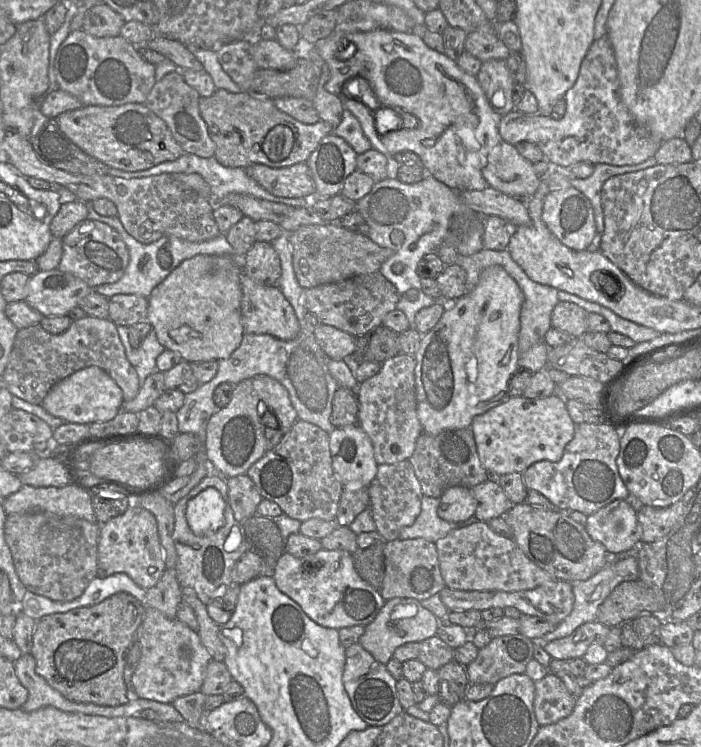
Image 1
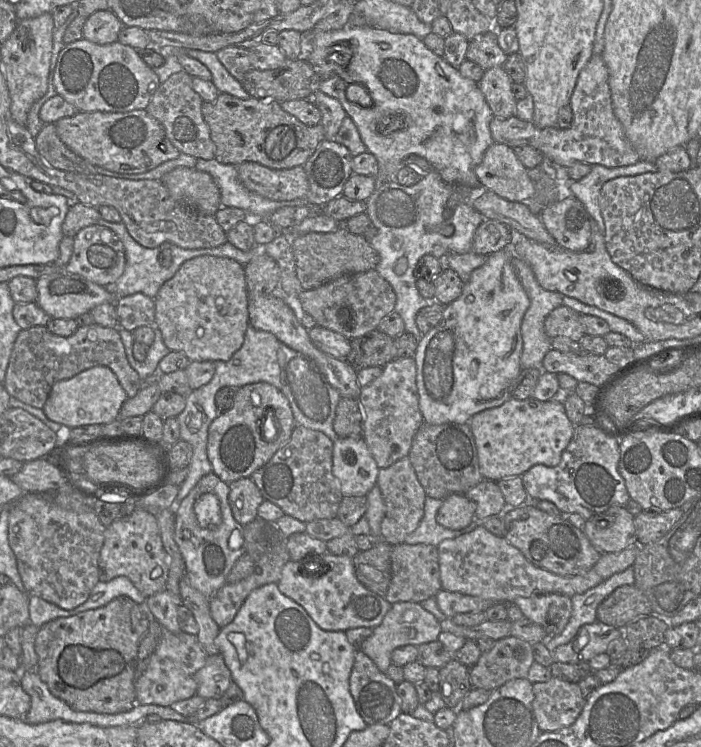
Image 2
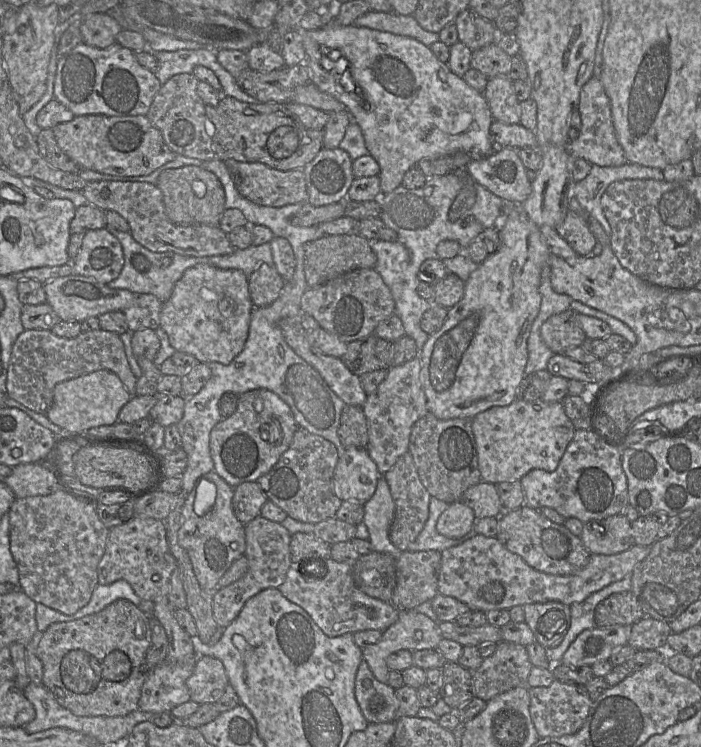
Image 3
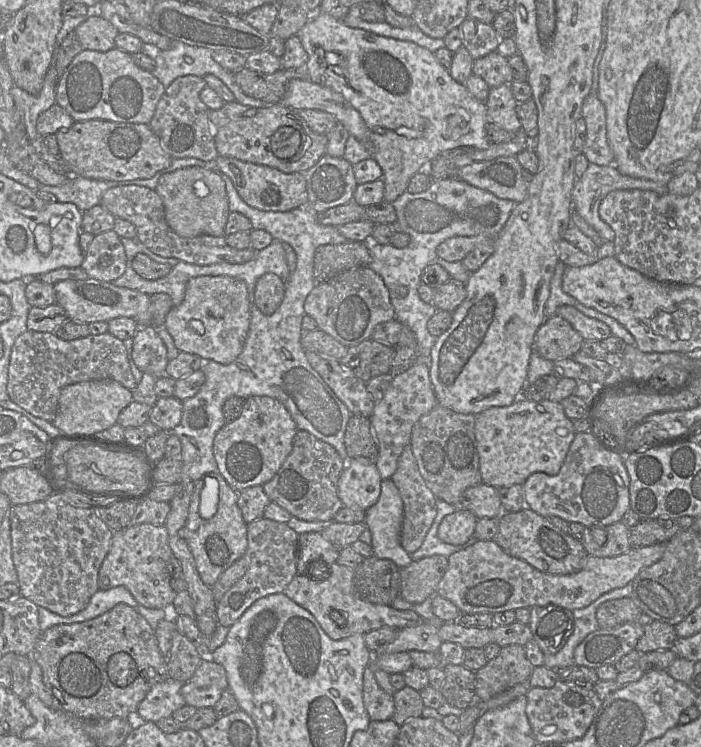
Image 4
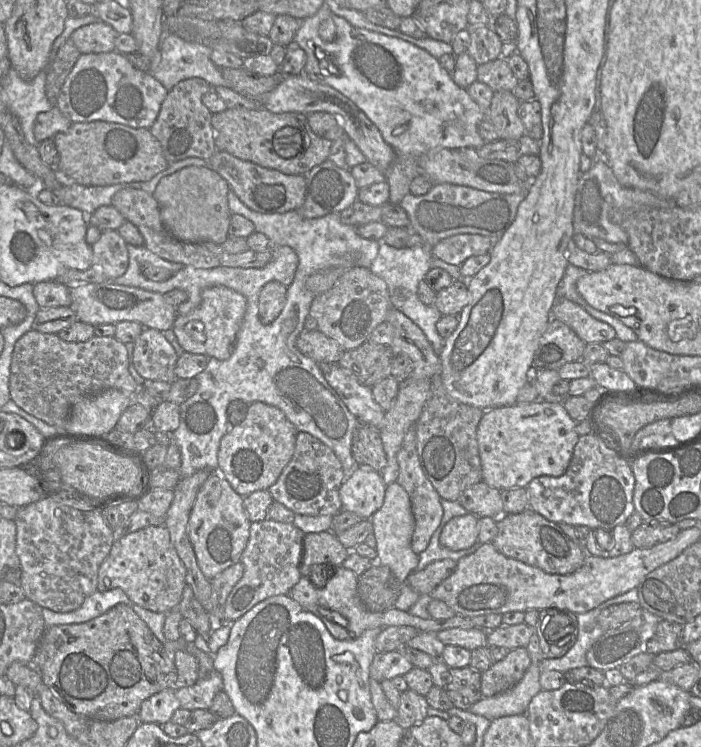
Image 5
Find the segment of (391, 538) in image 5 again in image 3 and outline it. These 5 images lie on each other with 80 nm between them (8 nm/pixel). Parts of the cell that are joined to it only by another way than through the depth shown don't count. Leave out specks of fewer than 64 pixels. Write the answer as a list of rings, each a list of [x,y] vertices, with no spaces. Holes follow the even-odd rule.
[[[381,477],[378,480],[374,495],[364,504],[363,522],[369,531],[369,541],[378,552],[389,553],[397,559],[402,553],[390,540],[389,532],[395,515],[395,504],[392,499],[387,481]]]

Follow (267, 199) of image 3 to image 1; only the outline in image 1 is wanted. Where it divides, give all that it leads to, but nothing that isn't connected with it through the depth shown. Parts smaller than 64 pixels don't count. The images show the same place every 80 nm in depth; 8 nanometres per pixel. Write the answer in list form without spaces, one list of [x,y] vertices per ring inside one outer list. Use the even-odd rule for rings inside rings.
[[[305,162],[282,168],[252,164],[245,169],[259,185],[275,196],[297,199],[316,197],[315,182]]]

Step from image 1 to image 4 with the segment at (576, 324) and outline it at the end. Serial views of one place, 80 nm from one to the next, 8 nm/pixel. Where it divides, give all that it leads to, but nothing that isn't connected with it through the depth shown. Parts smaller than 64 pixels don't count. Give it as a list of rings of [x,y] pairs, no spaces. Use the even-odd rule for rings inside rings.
[[[555,314],[546,319],[538,329],[534,350],[541,357],[554,362],[572,358],[581,351],[583,342],[584,338],[580,333],[567,320]]]

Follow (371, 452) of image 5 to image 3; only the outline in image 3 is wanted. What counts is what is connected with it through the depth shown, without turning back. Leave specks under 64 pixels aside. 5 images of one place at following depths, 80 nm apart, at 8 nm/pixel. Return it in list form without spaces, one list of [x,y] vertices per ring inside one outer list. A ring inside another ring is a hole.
[[[344,406],[338,428],[338,436],[344,447],[366,449],[369,441],[368,425],[362,407]]]

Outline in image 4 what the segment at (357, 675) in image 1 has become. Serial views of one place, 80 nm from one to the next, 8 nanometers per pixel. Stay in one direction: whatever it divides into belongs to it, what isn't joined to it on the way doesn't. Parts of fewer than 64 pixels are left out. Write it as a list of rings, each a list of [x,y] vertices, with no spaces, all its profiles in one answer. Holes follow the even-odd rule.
[[[370,666],[363,673],[363,702],[371,721],[385,721],[393,717],[394,697],[378,685]]]

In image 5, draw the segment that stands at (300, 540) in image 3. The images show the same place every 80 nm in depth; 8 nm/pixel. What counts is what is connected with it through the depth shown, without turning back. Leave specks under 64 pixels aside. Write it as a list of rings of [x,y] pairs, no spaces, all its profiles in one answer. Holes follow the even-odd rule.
[[[332,531],[306,533],[300,562],[301,576],[309,578],[311,582],[317,581],[317,579],[322,580],[324,575],[321,575],[321,571],[323,570],[313,572],[312,569],[315,567],[330,570],[332,576],[337,567],[342,567],[350,552],[351,550],[344,547]]]

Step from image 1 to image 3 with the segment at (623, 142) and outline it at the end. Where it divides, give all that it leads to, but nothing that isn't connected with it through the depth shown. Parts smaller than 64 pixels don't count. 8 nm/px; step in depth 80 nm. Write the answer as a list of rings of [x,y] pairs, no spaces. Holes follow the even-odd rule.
[[[592,76],[581,88],[578,111],[581,117],[580,134],[566,145],[570,159],[583,158],[591,165],[602,167],[621,166],[628,163],[613,125],[610,99],[599,77]],[[494,120],[490,126],[490,135],[496,147],[519,149],[523,147],[537,149],[535,132],[519,124],[505,124]]]

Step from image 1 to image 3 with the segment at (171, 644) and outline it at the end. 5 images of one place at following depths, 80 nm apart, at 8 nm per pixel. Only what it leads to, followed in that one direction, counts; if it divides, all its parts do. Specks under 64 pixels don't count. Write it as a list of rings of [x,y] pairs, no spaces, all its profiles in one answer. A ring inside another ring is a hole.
[[[193,664],[156,665],[145,680],[138,702],[139,709],[146,712],[164,713],[190,700],[186,685],[194,670]]]

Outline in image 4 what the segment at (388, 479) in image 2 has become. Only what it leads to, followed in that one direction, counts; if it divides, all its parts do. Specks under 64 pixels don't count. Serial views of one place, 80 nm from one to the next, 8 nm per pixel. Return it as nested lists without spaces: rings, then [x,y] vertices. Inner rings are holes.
[[[408,444],[398,459],[395,473],[391,477],[399,490],[403,501],[404,515],[400,534],[401,545],[409,554],[415,553],[423,544],[425,537],[433,524],[436,514],[436,497],[427,487],[420,474],[412,446]]]

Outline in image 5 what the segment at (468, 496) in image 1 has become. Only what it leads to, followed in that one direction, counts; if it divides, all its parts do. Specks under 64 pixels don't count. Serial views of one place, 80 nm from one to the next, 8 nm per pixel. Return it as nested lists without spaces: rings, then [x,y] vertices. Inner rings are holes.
[[[467,513],[453,517],[442,529],[440,544],[452,551],[459,551],[473,546],[478,541],[479,518]]]

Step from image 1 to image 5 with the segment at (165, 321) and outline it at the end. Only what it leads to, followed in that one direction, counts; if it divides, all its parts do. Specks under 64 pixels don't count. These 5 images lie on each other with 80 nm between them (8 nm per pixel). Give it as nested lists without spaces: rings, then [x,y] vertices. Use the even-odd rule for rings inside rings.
[[[226,286],[208,287],[202,290],[199,306],[189,314],[177,315],[172,329],[185,352],[226,360],[233,351],[246,307],[246,298],[235,290]]]

